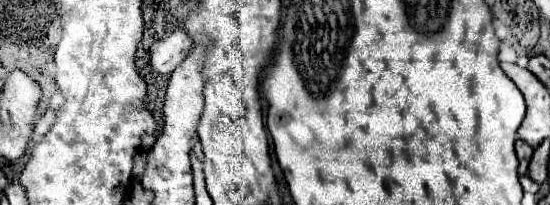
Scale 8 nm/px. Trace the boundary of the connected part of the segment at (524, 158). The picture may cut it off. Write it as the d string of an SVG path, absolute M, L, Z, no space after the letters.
M517 139L515 141L515 151L517 151L517 159L519 159L519 175L525 175L527 173L527 165L529 165L531 155L533 155L533 147L529 147L525 141Z

